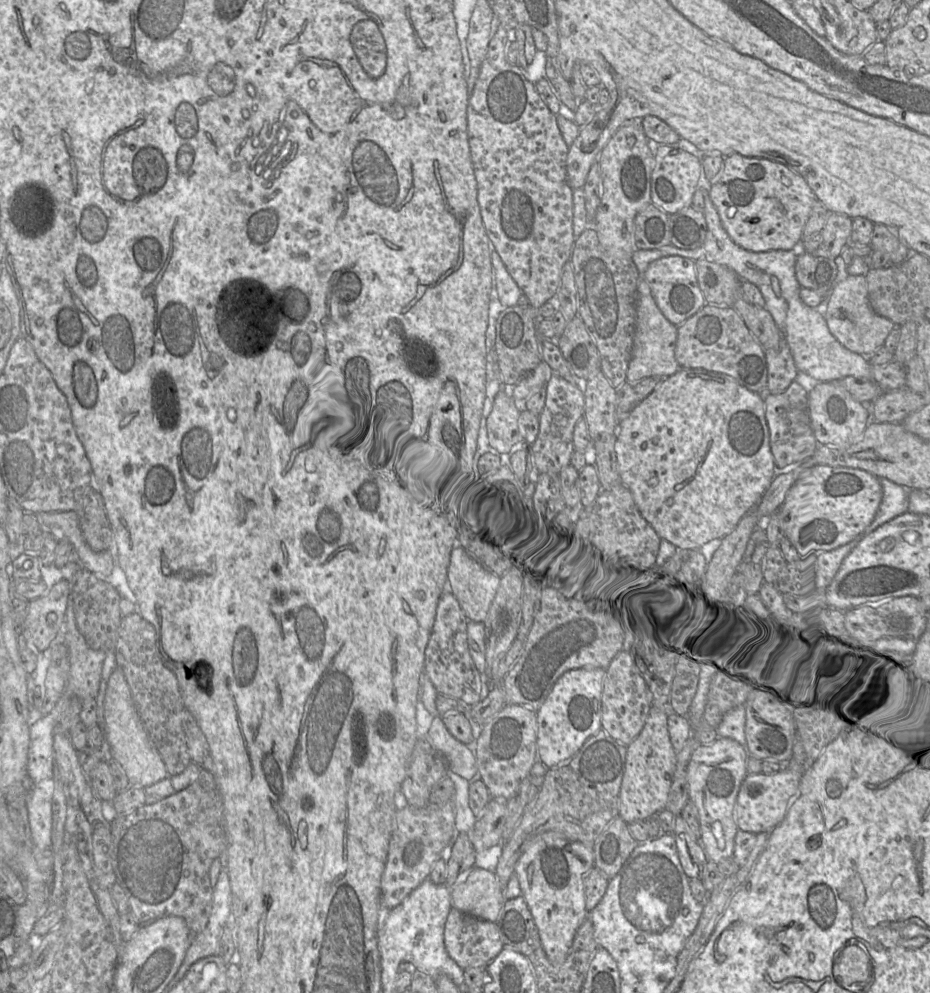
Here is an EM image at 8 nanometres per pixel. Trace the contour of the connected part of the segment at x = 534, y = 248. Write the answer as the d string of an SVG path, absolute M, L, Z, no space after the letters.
M499 24L468 100L468 145L485 233L507 271L528 298L529 305L538 310L546 302L554 301L562 269L570 260L575 242L573 190L566 174L569 147L559 131L556 115L543 102L535 85L525 78L519 66L507 62L507 44L507 29Z

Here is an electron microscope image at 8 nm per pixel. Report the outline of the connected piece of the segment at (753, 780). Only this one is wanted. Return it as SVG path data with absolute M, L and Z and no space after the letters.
M785 769L774 773L747 773L738 792L734 818L738 829L759 834L771 832L785 818L798 793L803 772Z

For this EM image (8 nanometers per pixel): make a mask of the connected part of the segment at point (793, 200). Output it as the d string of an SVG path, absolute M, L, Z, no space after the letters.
M732 154L724 158L722 174L708 185L709 196L722 225L737 245L752 252L798 249L804 226L816 199L802 175L778 161Z

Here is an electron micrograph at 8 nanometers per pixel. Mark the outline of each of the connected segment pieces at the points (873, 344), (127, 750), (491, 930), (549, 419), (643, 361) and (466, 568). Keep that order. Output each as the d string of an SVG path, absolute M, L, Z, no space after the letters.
M848 275L836 283L828 297L815 309L823 313L827 327L836 340L847 350L867 357L883 347L885 339L896 327L889 319L877 315L868 301L866 277Z
M119 667L114 669L107 683L103 731L103 737L108 740L113 759L121 765L131 786L145 788L168 777L165 764L140 720L129 685Z
M452 907L444 928L444 945L450 958L463 970L486 967L504 948L496 922L479 919Z
M556 374L550 376L545 386L545 405L539 415L537 438L529 446L529 458L538 474L559 475L561 470L570 464L574 452L574 428L584 413L583 386L572 384Z
M642 279L637 285L636 328L626 382L637 382L647 377L664 379L674 374L680 366L675 359L677 326L670 323L657 307L647 283Z
M459 541L452 549L447 580L469 621L484 622L496 593L504 580L504 573L486 562L469 544Z

